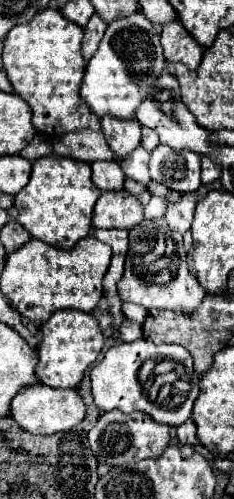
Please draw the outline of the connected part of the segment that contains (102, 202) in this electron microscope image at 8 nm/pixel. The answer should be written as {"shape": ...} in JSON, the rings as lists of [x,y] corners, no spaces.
{"shape":[[[103,192],[93,210],[95,228],[133,228],[143,220],[143,206],[137,196],[121,192]]]}

